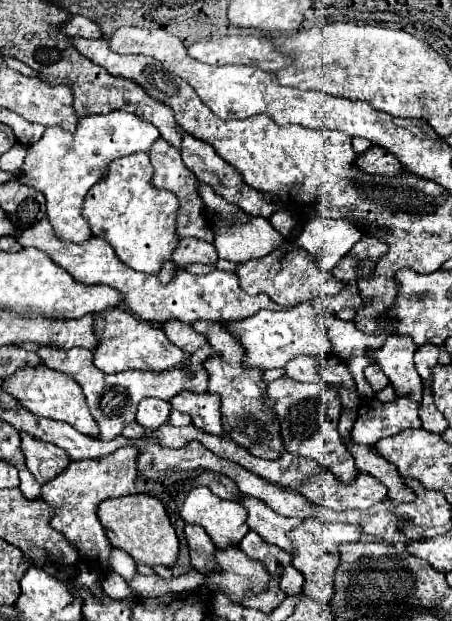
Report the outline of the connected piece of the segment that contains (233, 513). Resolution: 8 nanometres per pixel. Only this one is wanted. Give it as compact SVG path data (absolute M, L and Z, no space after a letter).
M198 486L186 496L180 518L186 524L200 524L216 548L238 546L248 532L244 506L234 500L218 498L206 486Z

